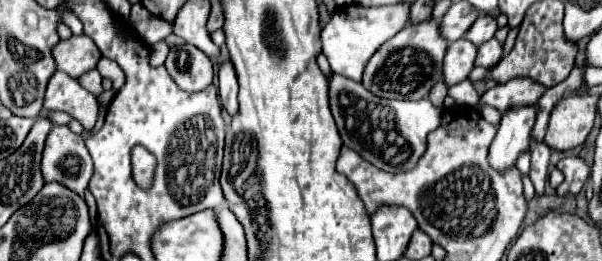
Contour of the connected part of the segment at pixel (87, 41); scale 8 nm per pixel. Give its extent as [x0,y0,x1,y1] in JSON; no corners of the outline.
[53,36,101,78]

